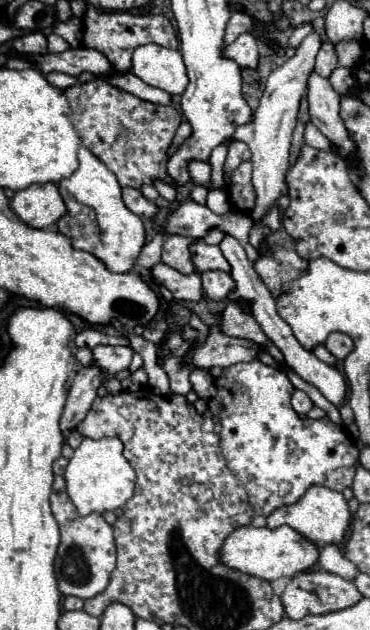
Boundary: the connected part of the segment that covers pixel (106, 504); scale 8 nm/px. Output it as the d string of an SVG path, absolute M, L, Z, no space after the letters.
M83 438L81 446L75 450L65 468L65 482L67 494L81 516L87 516L91 512L103 514L107 510L121 508L133 496L135 472L123 456L123 444L119 438Z

